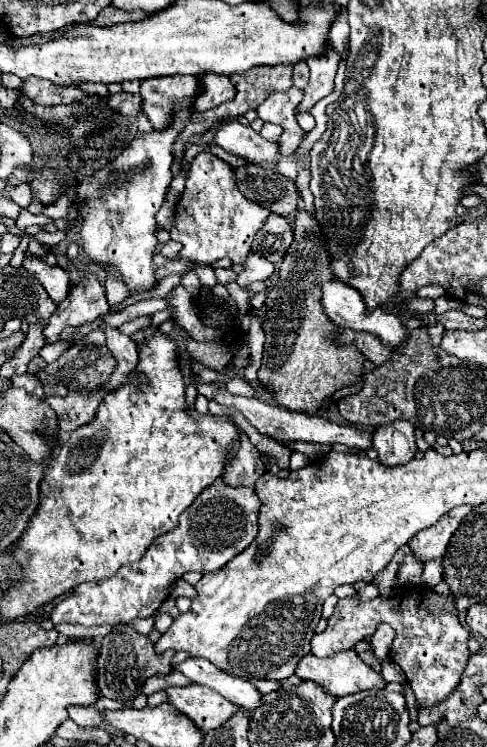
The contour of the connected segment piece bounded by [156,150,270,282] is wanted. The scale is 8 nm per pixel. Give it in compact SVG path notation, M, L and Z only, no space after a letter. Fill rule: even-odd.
M200 152L190 166L186 190L176 204L174 224L170 228L172 240L182 244L182 250L174 260L168 260L156 270L156 282L170 274L192 272L198 264L212 264L218 258L230 258L242 264L250 252L250 244L256 232L264 226L270 210L248 200L234 182L234 168L214 154Z

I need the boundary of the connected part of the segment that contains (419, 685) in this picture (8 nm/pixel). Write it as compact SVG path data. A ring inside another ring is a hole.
M404 586L396 590L392 598L374 598L370 602L358 602L358 596L338 600L334 614L328 618L328 628L312 638L312 654L326 658L338 650L352 650L356 642L362 642L374 634L380 622L388 622L396 630L396 638L390 648L390 658L398 662L406 674L406 680L416 696L416 708L434 706L450 696L458 686L460 676L470 658L466 640L466 628L458 622L452 596L438 596L422 586Z

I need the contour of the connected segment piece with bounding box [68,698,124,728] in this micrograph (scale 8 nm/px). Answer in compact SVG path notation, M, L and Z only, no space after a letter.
M102 698L98 704L94 704L90 708L86 708L86 706L68 706L68 714L70 714L68 718L72 722L76 722L78 726L82 726L82 728L86 728L86 726L100 726L102 720L104 720L100 712L104 712L108 708L118 710L118 708L123 708L123 706L123 703L116 702L116 700Z

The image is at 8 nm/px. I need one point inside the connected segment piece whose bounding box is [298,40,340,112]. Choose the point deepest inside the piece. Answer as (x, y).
(323, 69)

